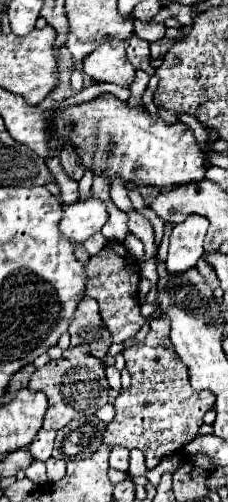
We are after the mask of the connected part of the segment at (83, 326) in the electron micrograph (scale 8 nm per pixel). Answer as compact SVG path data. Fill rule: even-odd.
M85 296L85 300L79 304L75 320L71 322L69 334L71 334L71 346L89 344L91 356L95 358L103 358L107 354L111 346L111 332L107 330L107 326L103 328L97 300Z

